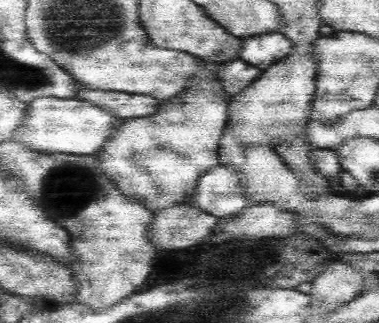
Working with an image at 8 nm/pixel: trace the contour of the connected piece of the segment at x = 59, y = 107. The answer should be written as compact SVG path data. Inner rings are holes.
M36 98L26 110L26 118L16 132L16 142L26 148L46 150L40 154L98 154L114 132L116 116L84 100L66 98ZM90 140L90 142L82 142Z

